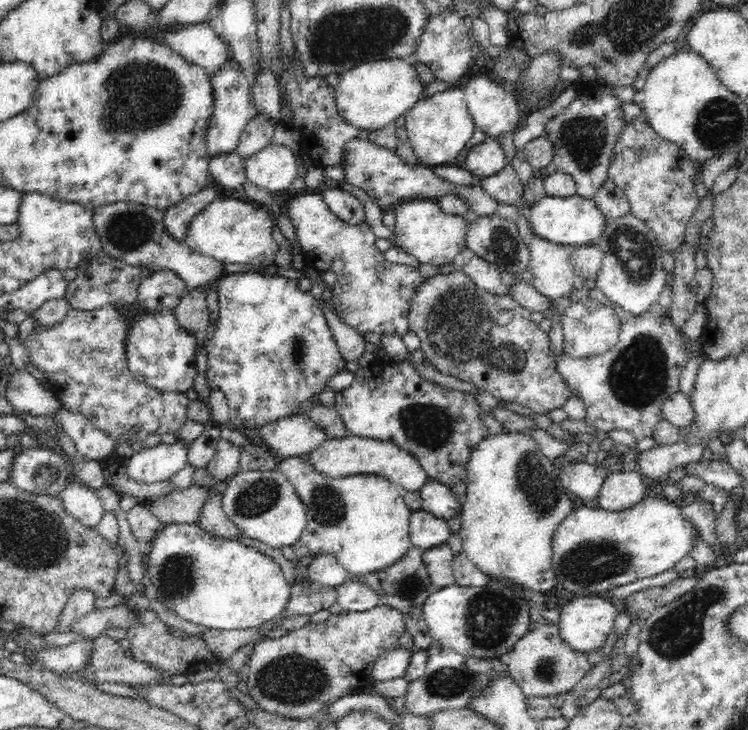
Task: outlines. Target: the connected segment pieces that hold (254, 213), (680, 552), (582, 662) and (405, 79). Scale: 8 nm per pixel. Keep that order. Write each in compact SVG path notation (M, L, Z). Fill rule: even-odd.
M236 198L214 199L206 208L194 215L187 226L185 241L192 250L215 258L226 264L254 264L270 266L275 264L278 244L272 235L274 220L268 218L264 209Z
M649 493L632 508L620 512L608 512L581 506L572 509L554 531L551 567L562 588L580 596L606 594L607 590L662 574L673 568L680 559L690 556L690 548L700 536L691 520L682 518L681 507L666 498Z
M552 623L549 625L538 624L538 628L534 626L528 630L520 640L516 641L509 656L508 671L522 688L526 698L568 693L588 674L588 670L592 667L588 662L587 654L570 650L560 636L558 625Z
M386 58L354 66L340 74L335 89L335 105L344 120L358 128L380 130L402 115L405 115L417 102L424 83L411 59Z

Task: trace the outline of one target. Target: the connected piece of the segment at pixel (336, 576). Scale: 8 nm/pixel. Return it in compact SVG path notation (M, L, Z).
M318 554L308 565L308 580L327 588L339 587L348 576L344 566L330 554Z

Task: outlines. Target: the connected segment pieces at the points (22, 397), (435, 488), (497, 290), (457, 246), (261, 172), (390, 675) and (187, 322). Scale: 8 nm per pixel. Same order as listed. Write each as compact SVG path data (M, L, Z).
M12 370L4 397L14 410L35 417L53 417L61 408L56 394L26 370Z
M439 481L426 482L419 490L421 510L433 514L436 518L450 520L458 515L461 510L462 501L456 498L455 492Z
M474 255L462 269L480 290L500 296L506 296L510 292L510 287L502 284L497 266L485 258Z
M436 198L417 199L404 202L393 208L395 212L394 233L400 241L400 248L418 259L419 264L448 264L453 262L456 254L466 248L466 221L463 216L446 214Z
M282 144L265 146L245 158L244 168L248 182L268 192L286 192L298 174L297 153Z
M399 646L380 654L373 666L372 678L375 682L385 682L402 678L406 674L413 650L404 650Z
M206 288L186 289L178 304L171 308L178 324L189 333L195 334L209 326L210 311L207 307Z

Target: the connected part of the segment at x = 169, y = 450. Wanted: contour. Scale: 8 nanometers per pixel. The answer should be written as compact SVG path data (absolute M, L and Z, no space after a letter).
M182 442L144 447L126 459L126 475L130 481L155 484L171 480L188 465L188 447Z

